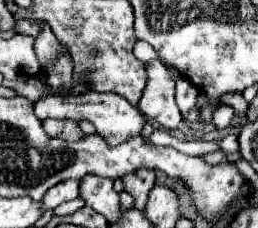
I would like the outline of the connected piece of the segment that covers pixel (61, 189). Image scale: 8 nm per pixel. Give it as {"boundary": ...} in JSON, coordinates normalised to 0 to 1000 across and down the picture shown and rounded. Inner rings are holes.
{"boundary":[[[252,789],[252,798],[229,798],[221,816],[205,816],[167,860],[167,904],[174,904],[174,921],[205,921],[260,877],[291,877],[298,860],[306,860],[306,798],[298,789]]]}

